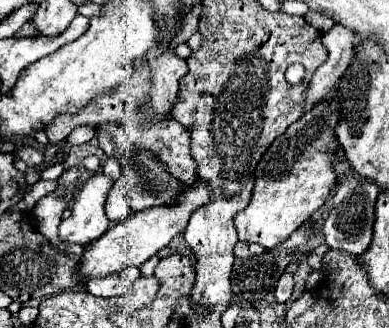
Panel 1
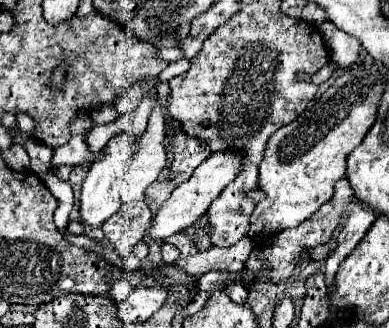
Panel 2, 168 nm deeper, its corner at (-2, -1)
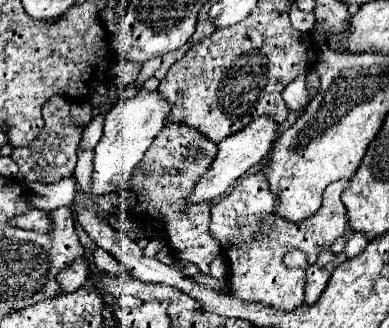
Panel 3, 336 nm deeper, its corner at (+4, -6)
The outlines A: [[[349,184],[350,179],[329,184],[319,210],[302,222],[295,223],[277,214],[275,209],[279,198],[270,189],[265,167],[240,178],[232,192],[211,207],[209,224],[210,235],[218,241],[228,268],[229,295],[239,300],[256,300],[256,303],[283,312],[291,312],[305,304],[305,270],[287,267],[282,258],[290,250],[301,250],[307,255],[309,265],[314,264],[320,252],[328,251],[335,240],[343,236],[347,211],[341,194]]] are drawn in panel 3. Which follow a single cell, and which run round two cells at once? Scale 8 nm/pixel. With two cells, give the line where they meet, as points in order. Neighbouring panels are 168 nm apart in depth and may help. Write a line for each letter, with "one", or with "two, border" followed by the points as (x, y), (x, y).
A: one

